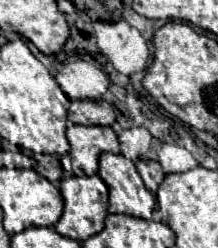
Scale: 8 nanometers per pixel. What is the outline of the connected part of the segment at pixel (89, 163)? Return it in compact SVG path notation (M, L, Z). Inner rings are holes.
M67 124L70 150L60 158L62 168L75 176L97 174L103 152L121 152L121 144L111 126Z

